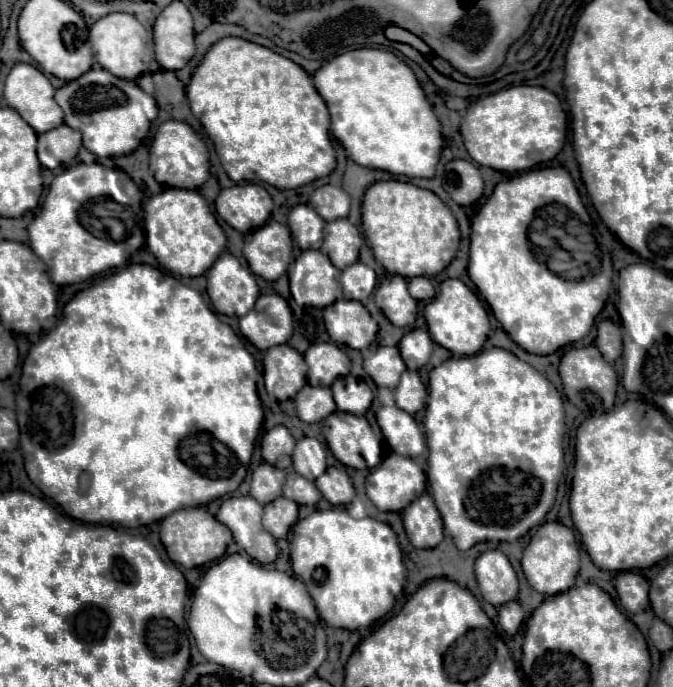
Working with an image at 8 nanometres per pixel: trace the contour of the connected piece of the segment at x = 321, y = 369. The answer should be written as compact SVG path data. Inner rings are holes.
M317 343L305 351L309 365L309 385L331 385L333 379L345 377L351 369L349 357L335 343Z

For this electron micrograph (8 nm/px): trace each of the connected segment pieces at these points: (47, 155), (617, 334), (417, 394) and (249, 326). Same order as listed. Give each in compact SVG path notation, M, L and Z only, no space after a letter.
M69 125L38 134L37 156L44 168L53 170L68 165L81 147L81 133Z
M601 321L597 325L597 339L595 347L601 351L601 355L609 361L615 363L621 357L623 343L621 343L621 327L615 325L613 321Z
M405 371L405 375L401 375L401 381L395 389L395 403L397 407L401 407L407 413L417 413L425 407L425 399L427 399L427 389L421 383L417 371Z
M261 295L255 303L255 307L239 319L239 329L243 337L247 337L257 349L265 351L277 343L287 343L287 339L293 333L293 317L287 301L281 295Z

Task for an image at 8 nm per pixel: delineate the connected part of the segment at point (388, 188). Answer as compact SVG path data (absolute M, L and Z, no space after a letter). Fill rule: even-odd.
M377 181L373 183L363 197L363 233L373 249L375 259L393 275L401 277L433 277L441 273L459 249L459 227L451 209L433 193L421 187L415 187L405 181Z

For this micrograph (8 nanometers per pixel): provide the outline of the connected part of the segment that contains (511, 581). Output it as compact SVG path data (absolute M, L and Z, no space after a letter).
M493 549L477 557L475 561L475 575L483 599L495 607L513 601L519 591L519 581L515 569L511 567L509 559Z

